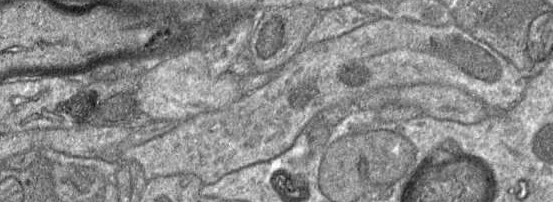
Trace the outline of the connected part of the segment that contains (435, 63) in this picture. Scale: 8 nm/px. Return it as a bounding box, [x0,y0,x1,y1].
[121,17,525,184]

